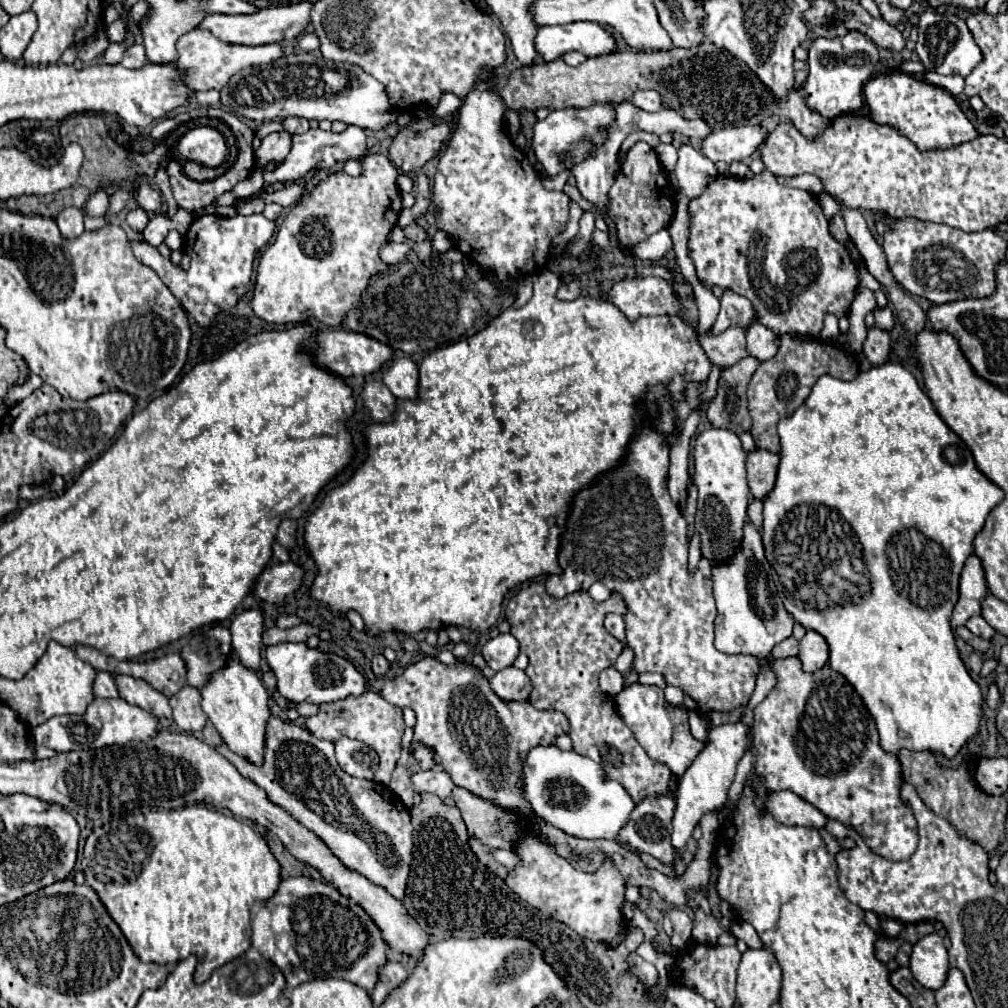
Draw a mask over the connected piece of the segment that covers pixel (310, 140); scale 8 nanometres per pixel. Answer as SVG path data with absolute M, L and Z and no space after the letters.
M349 125L343 133L333 133L333 131L321 131L321 129L309 129L303 135L293 135L293 149L291 153L285 157L285 161L281 161L275 169L273 169L273 179L275 181L295 181L301 175L309 173L309 169L329 169L339 161L345 159L359 159L367 153L367 145L365 145L365 131L361 127Z

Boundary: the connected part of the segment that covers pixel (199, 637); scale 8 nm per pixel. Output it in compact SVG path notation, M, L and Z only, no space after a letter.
M209 625L193 633L189 643L181 649L181 659L187 667L187 683L203 687L209 675L227 663L231 653L231 633L221 625Z

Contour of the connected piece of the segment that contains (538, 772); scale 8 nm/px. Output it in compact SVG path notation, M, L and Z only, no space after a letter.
M535 747L523 763L525 797L539 817L549 825L585 839L613 839L619 841L619 831L629 823L635 807L627 791L611 781L603 767L575 751L561 751L559 747Z

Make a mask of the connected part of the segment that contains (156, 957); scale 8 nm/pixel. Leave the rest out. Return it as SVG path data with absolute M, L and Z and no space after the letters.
M203 804L190 805L183 809L171 809L171 811L149 811L143 817L143 821L133 821L133 815L131 815L131 817L123 817L119 821L111 821L99 829L93 829L93 833L87 837L85 851L83 851L83 873L87 877L87 885L91 885L97 891L97 895L103 901L103 905L107 907L109 915L121 927L123 935L127 937L129 945L133 947L135 955L141 961L151 961L157 965L173 967L177 961L181 961L189 955L197 955L197 971L195 971L197 983L207 981L215 969L219 969L221 965L229 963L231 959L243 955L251 947L251 905L255 901L271 899L271 895L275 895L275 891L281 883L281 865L273 857L267 841L247 823L241 823L233 815L221 813L213 807Z

